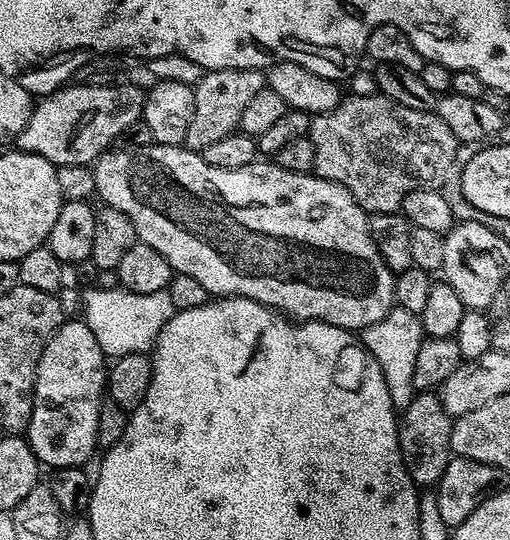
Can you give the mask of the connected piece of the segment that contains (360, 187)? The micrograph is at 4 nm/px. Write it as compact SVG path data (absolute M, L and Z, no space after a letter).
M351 94L340 99L339 105L333 110L322 112L312 119L309 139L313 142L315 155L314 175L348 188L368 214L399 212L405 194L418 188L439 188L453 166L454 152L460 144L453 130L449 130L449 126L445 126L435 112L409 110L409 106L401 106L382 94L369 97Z

